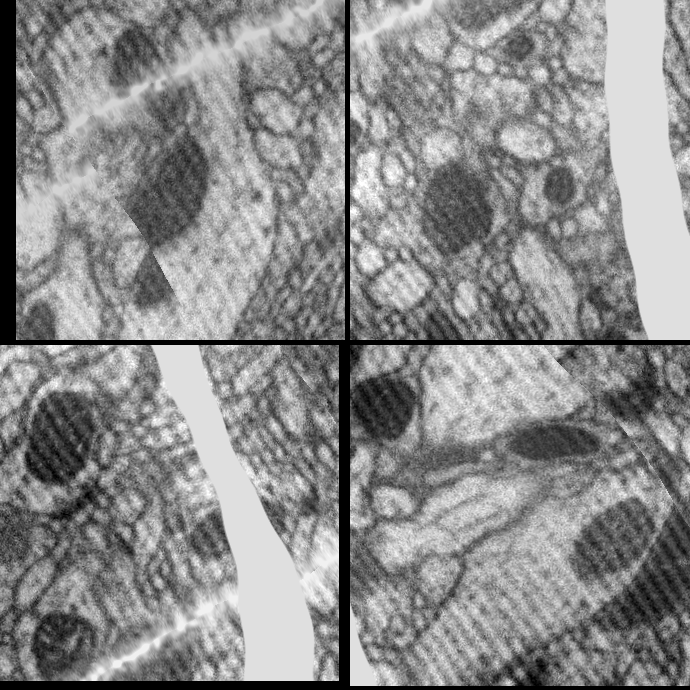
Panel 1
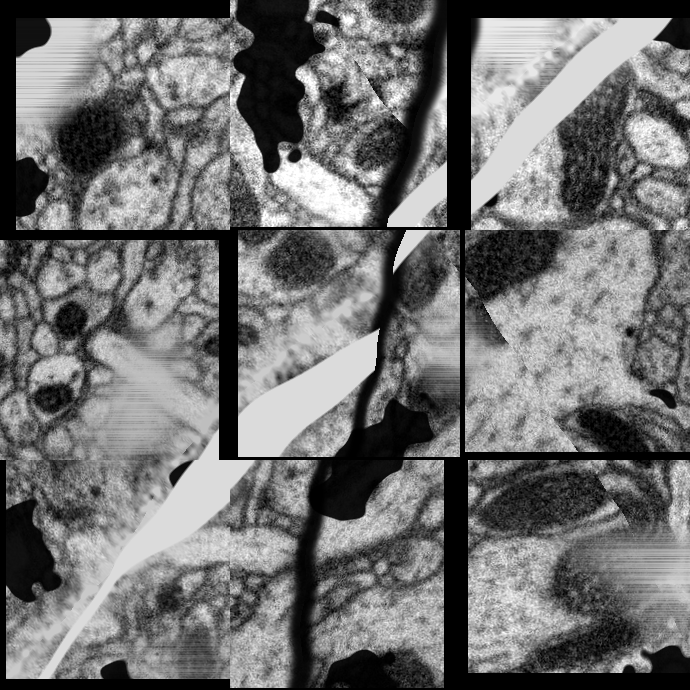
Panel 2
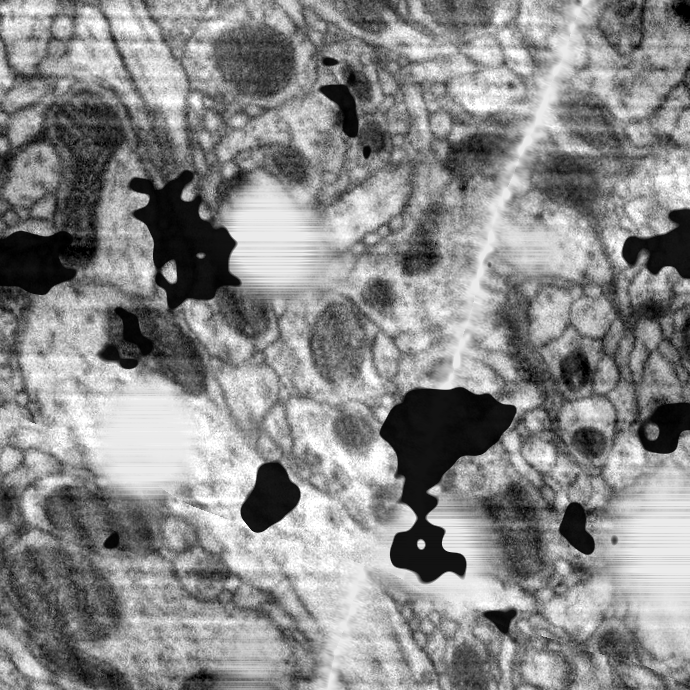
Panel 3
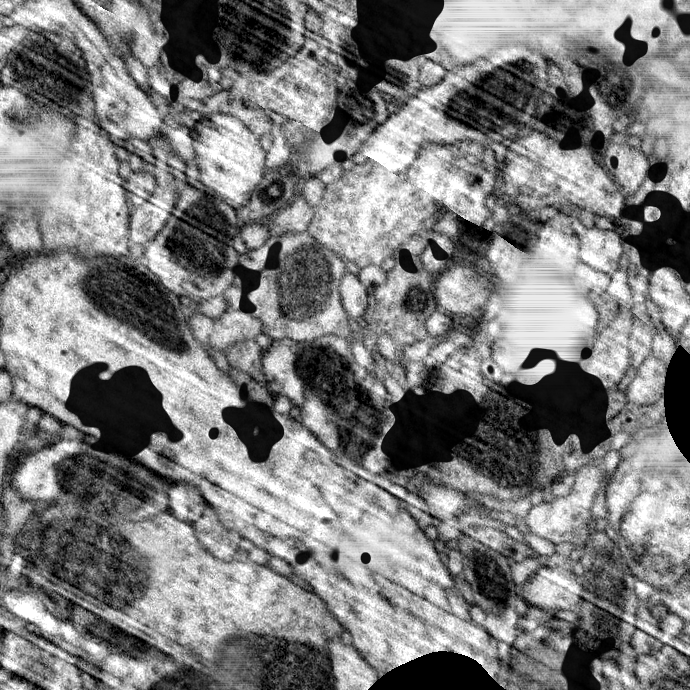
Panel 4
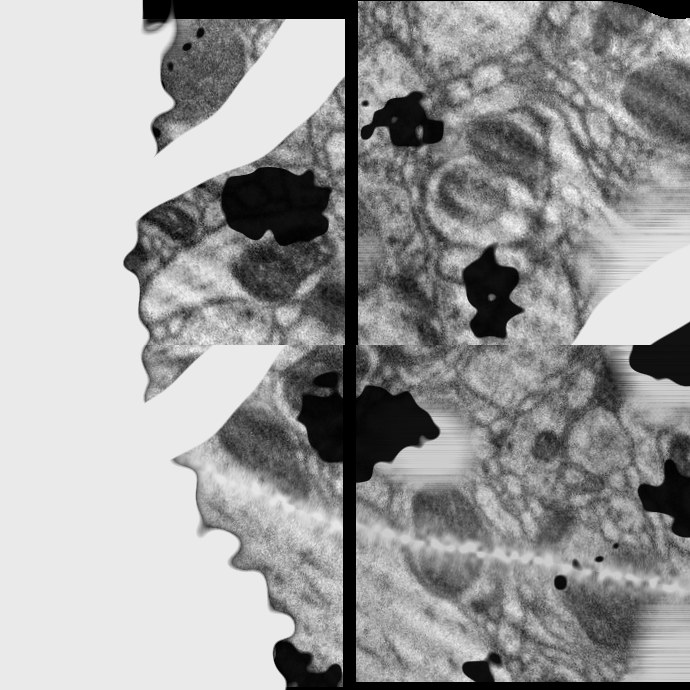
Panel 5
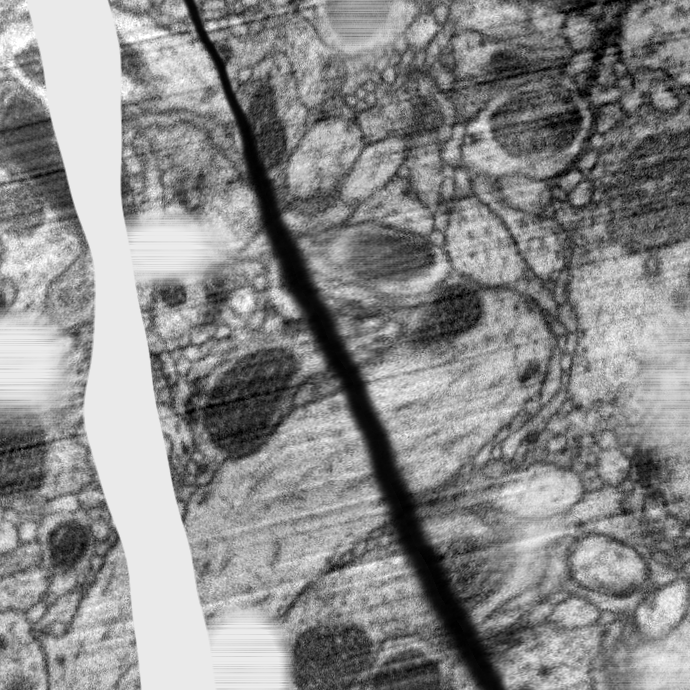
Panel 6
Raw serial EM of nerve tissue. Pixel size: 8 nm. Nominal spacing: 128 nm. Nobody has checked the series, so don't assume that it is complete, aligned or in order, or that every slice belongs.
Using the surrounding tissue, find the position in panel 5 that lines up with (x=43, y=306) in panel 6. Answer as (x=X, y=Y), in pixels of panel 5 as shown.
(x=630, y=457)

